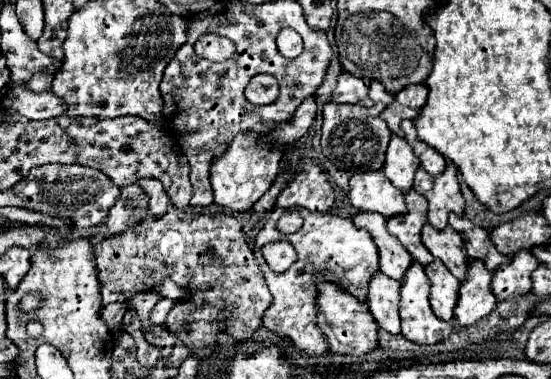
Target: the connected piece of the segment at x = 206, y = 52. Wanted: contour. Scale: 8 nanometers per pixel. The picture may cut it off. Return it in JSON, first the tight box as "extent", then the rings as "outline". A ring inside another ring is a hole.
{"extent":[194,34,234,63],"outline":[[[204,34],[204,36],[198,38],[194,50],[199,58],[220,63],[228,60],[228,56],[232,56],[234,44],[224,36]]]}

